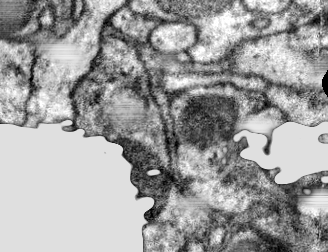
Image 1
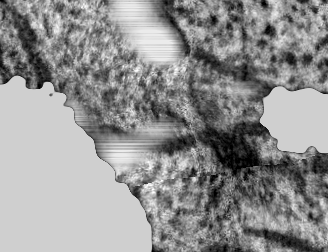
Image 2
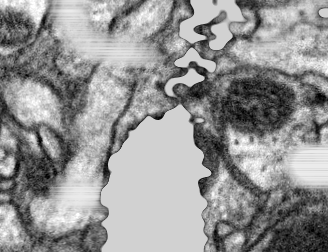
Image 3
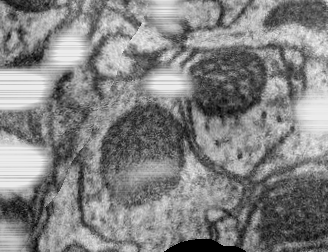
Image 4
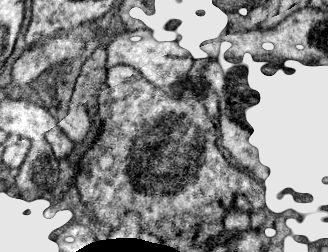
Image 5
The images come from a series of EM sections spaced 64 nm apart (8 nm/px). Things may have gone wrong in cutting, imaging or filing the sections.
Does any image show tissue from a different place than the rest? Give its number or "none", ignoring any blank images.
2

